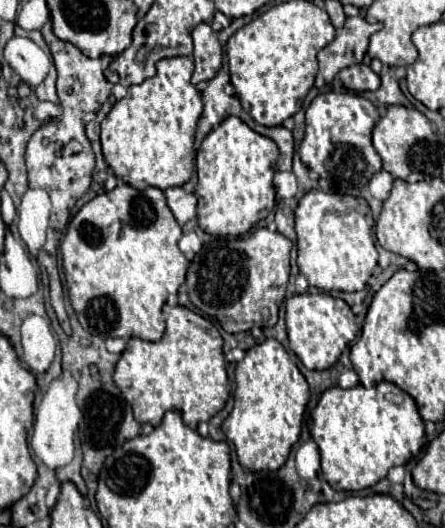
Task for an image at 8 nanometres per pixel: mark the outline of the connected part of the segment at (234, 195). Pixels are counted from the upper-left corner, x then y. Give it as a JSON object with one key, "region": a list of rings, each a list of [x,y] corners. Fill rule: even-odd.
{"region":[[[226,118],[212,130],[196,156],[198,170],[198,226],[214,236],[242,236],[274,208],[272,178],[276,172],[278,146],[250,130],[240,118]]]}

